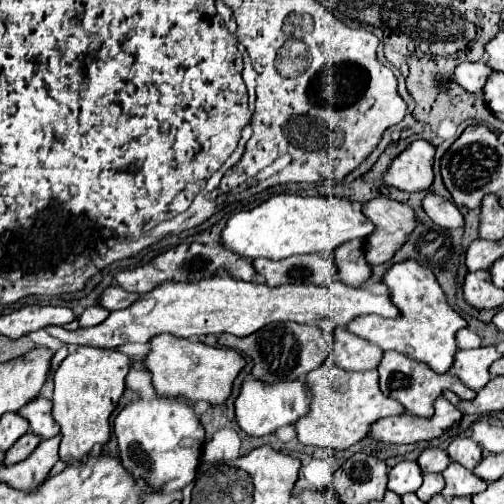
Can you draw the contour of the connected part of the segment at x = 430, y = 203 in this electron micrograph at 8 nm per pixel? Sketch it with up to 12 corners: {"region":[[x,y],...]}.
{"region":[[435,193],[423,209],[441,227],[463,227],[459,207]]}

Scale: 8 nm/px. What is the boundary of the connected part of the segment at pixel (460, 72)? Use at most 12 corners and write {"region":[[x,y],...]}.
{"region":[[485,59],[461,63],[455,79],[471,93],[483,91],[493,69]]}

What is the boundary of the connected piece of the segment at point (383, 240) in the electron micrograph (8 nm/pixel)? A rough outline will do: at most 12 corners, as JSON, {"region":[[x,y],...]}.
{"region":[[377,197],[363,205],[377,223],[367,263],[387,263],[417,225],[415,211]]}

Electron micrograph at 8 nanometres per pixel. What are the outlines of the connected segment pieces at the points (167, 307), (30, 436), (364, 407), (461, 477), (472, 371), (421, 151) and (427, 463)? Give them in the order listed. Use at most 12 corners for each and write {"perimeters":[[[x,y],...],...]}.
{"perimeters":[[[219,269],[163,283],[67,345],[155,335],[247,337],[279,323],[397,317],[389,295],[337,281],[269,287]],[[25,433],[5,453],[5,465],[27,459],[39,445],[35,433]],[[329,357],[307,373],[313,395],[297,439],[333,451],[401,415],[377,371],[345,371]],[[451,463],[443,471],[443,497],[471,497],[487,489],[473,471]],[[497,347],[457,351],[451,373],[481,391],[491,379]],[[413,141],[385,173],[401,191],[427,191],[435,147]],[[431,447],[419,455],[421,473],[441,473],[449,465],[445,451]]]}

